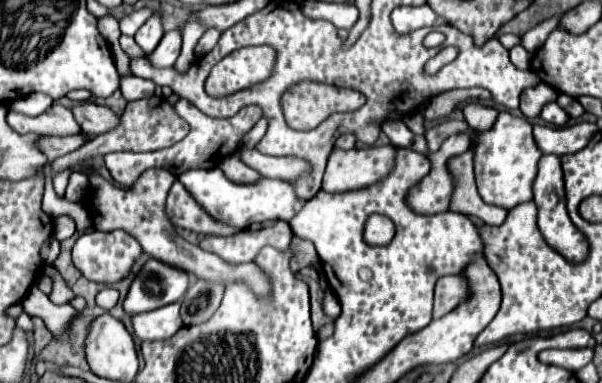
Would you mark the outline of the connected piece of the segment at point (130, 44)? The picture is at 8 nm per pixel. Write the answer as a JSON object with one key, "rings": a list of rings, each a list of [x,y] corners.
{"rings":[[[120,35],[120,47],[122,51],[130,57],[130,59],[140,59],[144,55],[144,51],[136,45],[136,41],[132,37],[126,37],[126,35]]]}

